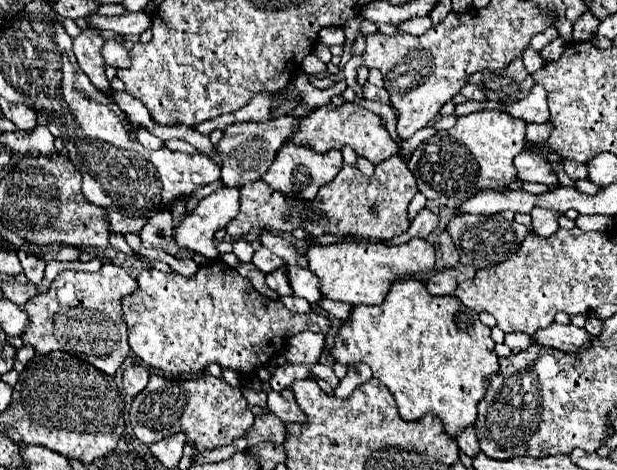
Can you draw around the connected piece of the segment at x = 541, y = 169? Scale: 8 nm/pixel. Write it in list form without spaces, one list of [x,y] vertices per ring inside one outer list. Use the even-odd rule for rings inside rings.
[[[519,153],[515,157],[515,169],[517,177],[523,181],[533,181],[533,183],[543,183],[547,187],[557,187],[557,173],[553,171],[553,165],[547,159],[541,159],[539,155],[527,155]]]

